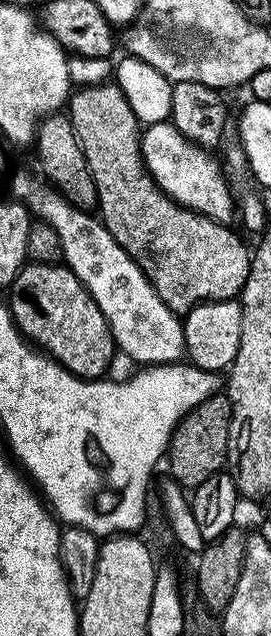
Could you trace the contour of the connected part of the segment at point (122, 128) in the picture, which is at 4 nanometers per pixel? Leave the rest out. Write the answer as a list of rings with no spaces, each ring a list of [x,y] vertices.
[[[104,85],[78,90],[67,104],[67,114],[73,120],[73,128],[97,186],[100,218],[115,241],[138,263],[139,269],[153,283],[159,297],[170,310],[188,313],[203,303],[236,300],[249,280],[250,250],[245,249],[228,226],[215,219],[208,219],[206,215],[199,215],[196,211],[186,211],[149,176],[141,152],[143,125],[135,117],[135,109],[131,109],[131,101],[127,101],[123,89],[116,85]]]

